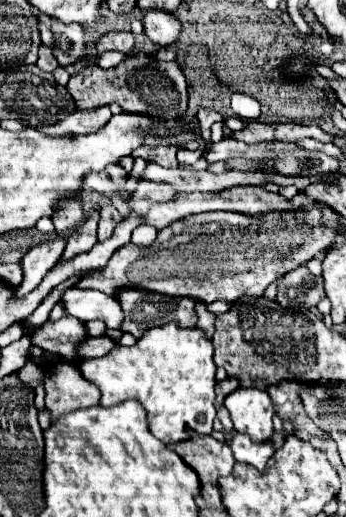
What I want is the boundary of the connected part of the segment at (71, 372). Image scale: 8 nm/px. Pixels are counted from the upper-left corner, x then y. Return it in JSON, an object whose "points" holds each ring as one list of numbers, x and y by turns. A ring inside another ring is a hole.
{"points":[[58,363,46,371,46,409,56,421,60,415,78,411,84,407,94,407,100,401,100,391,96,385,82,379,80,371,70,363]]}

